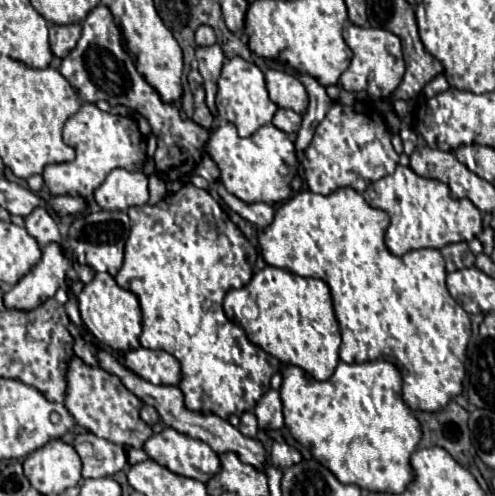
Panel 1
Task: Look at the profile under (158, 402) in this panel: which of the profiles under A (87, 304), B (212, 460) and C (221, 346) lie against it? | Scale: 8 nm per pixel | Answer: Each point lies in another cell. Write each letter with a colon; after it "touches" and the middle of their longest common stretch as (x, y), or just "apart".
A: touches (107, 349)
B: touches (194, 437)
C: touches (195, 409)

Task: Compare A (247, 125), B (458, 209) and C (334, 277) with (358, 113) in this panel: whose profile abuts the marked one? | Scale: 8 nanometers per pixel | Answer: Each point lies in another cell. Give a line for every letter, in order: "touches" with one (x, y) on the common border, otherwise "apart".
A: apart
B: touches (380, 178)
C: touches (334, 190)

